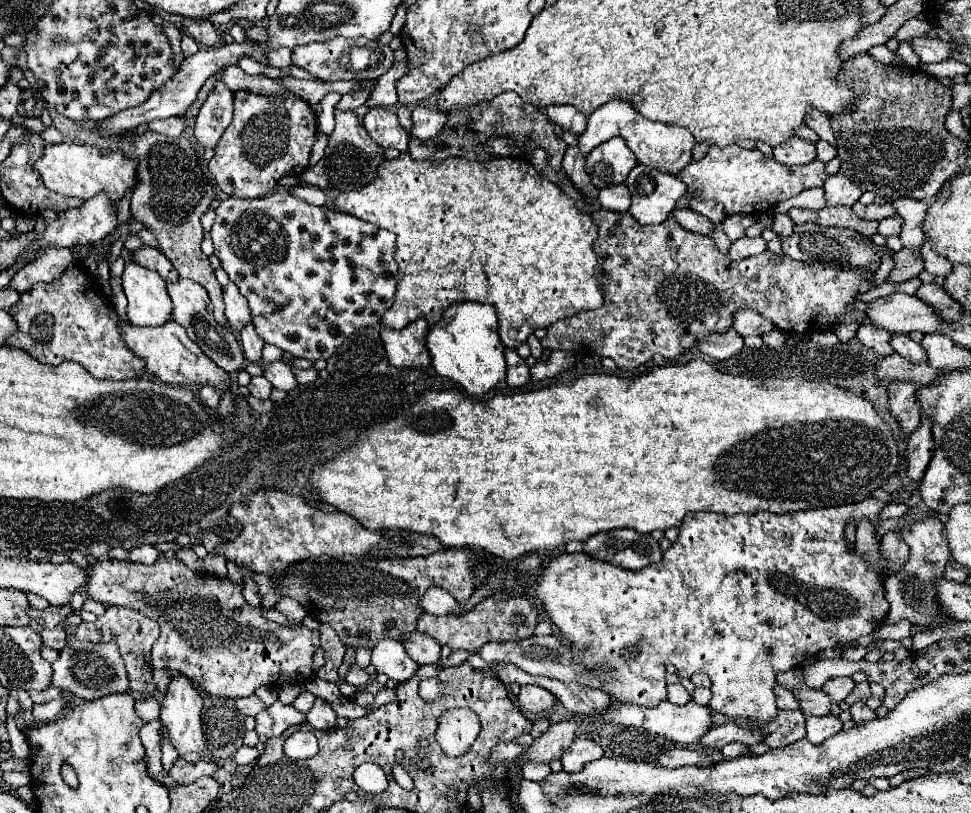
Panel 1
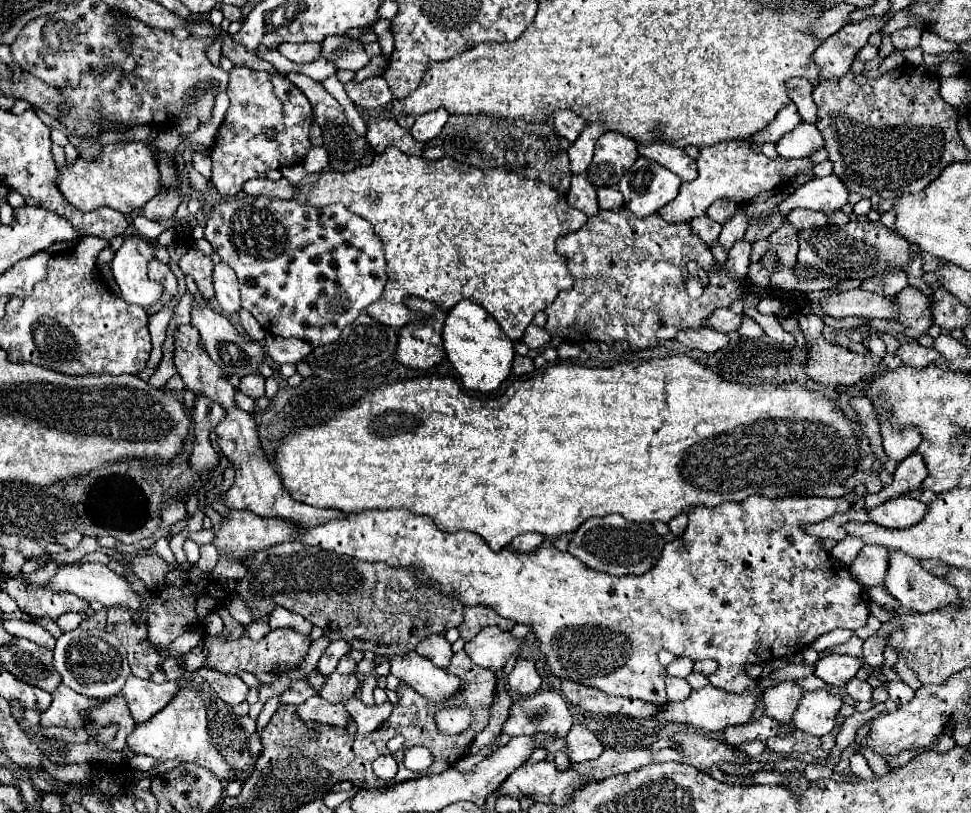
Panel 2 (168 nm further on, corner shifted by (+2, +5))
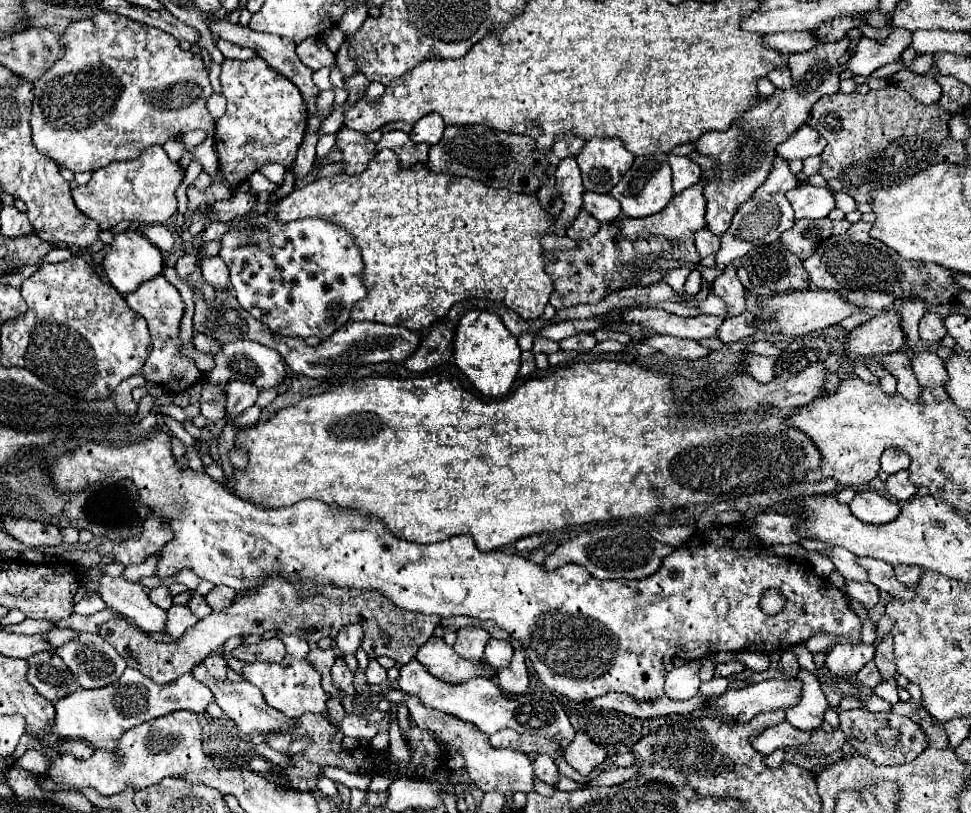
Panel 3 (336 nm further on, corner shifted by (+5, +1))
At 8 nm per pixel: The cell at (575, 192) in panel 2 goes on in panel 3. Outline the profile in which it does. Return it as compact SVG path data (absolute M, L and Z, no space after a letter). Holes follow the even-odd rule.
M582 209L578 213L578 219L568 229L568 237L574 239L574 241L584 241L590 235L594 235L594 231L598 231L598 229L600 229L600 223L592 215L588 215L588 211Z

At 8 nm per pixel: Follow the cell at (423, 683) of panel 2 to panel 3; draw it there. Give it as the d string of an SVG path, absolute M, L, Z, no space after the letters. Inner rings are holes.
M412 659L408 665L400 669L398 685L404 693L418 695L426 707L456 715L470 723L476 723L476 727L486 735L492 735L500 729L512 729L524 735L540 735L540 737L552 739L562 749L566 749L572 743L574 733L576 733L560 701L552 693L546 693L546 691L524 693L524 695L512 697L512 695L504 695L490 679L470 679L468 683L446 685L446 683L440 683L438 679L432 679L432 675L428 675L428 671L424 671L424 667L420 667L416 659Z

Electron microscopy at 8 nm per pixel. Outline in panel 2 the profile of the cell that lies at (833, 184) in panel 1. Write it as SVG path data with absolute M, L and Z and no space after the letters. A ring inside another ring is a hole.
M827 175L821 179L815 177L805 185L801 185L785 201L781 201L777 213L787 215L795 207L815 209L815 211L835 211L847 203L847 197L849 197L849 189L843 185L843 181L837 175Z

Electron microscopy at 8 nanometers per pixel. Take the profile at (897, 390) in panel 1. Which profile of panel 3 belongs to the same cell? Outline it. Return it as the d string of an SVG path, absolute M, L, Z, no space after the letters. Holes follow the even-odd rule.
M886 449L880 461L882 461L882 471L888 475L904 471L910 465L910 457L898 449Z

